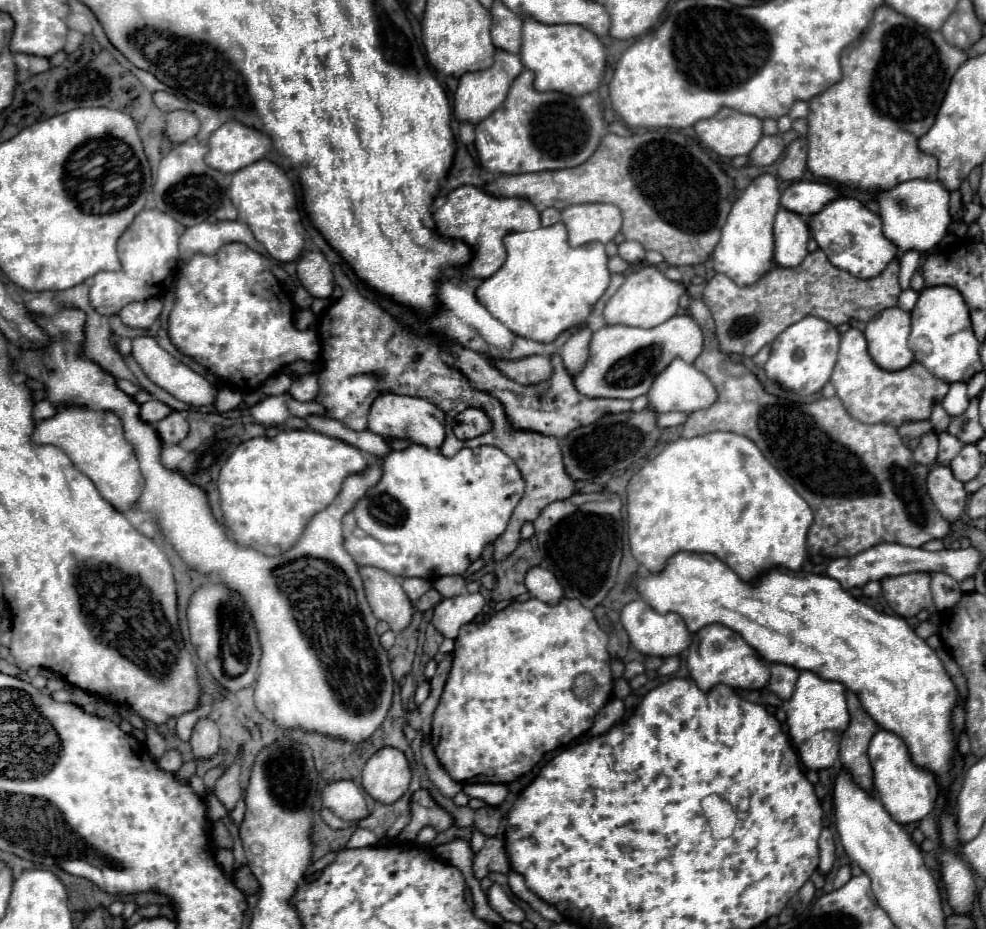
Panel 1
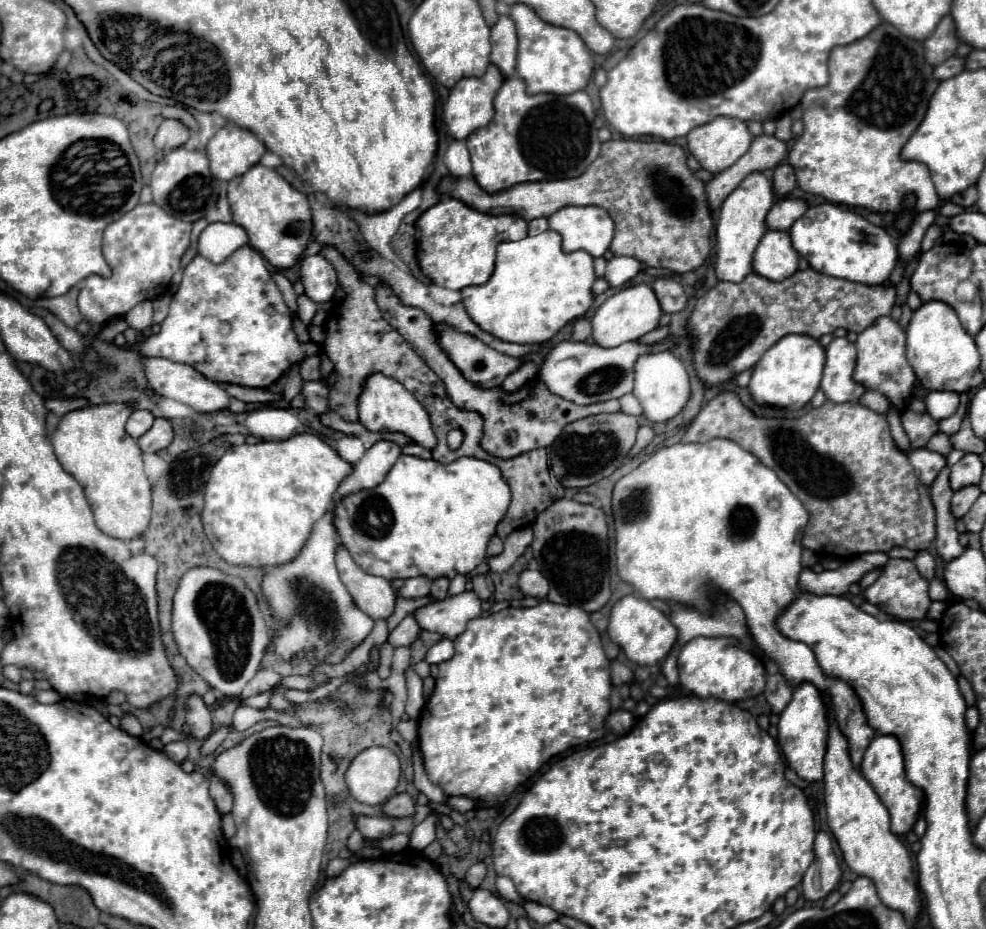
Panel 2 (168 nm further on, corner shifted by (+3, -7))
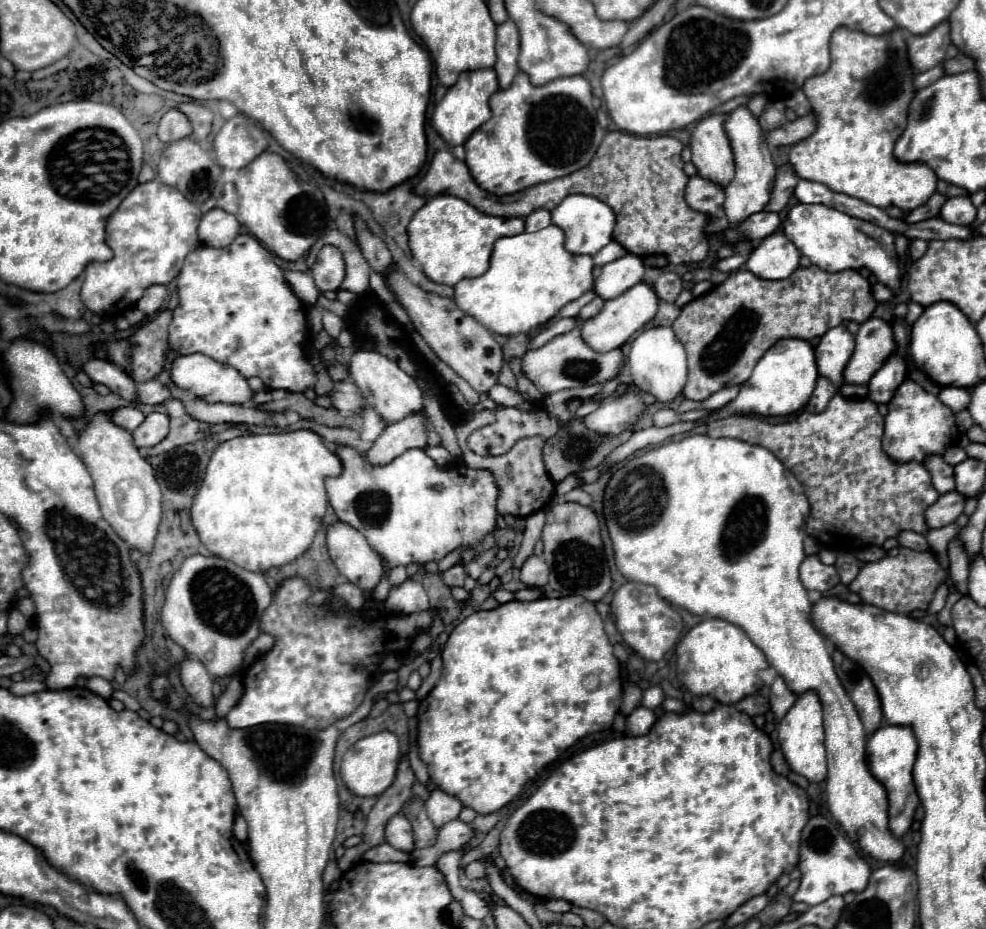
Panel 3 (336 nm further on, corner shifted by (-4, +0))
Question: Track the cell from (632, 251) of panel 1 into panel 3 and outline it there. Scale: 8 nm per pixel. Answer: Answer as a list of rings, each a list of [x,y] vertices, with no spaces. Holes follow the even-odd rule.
[[[626,254],[606,266],[602,266],[602,274],[594,282],[594,290],[602,300],[610,300],[620,296],[630,286],[642,282],[646,264],[640,256]]]

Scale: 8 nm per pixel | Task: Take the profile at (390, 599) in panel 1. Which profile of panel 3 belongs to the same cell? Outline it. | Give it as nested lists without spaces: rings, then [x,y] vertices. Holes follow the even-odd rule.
[[[344,522],[328,528],[328,552],[340,570],[360,590],[374,590],[384,578],[384,564],[370,548],[366,538]]]

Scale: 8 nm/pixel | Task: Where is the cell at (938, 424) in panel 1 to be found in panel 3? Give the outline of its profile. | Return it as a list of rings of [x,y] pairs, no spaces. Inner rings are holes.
[[[870,318],[856,334],[854,354],[844,370],[844,380],[848,384],[866,384],[884,366],[890,354],[898,354],[898,344],[894,340],[892,322]]]

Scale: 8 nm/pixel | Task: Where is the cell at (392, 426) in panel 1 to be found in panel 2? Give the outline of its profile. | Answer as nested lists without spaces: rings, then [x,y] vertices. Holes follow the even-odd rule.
[[[373,373],[365,379],[365,389],[357,399],[357,409],[359,409],[359,421],[369,431],[401,431],[425,449],[433,449],[437,445],[435,433],[431,429],[431,423],[423,405],[399,381],[385,377],[383,373]]]

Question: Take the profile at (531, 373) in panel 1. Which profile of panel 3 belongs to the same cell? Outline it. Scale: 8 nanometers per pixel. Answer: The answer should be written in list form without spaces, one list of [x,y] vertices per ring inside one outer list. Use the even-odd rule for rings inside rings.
[[[394,268],[388,274],[388,286],[392,288],[398,302],[408,312],[414,328],[422,334],[426,344],[436,352],[436,356],[442,362],[446,362],[450,368],[454,368],[456,374],[462,376],[478,394],[488,392],[496,384],[498,374],[500,374],[502,364],[504,364],[504,354],[502,354],[502,348],[494,340],[490,330],[486,330],[472,316],[464,314],[456,306],[454,300],[424,292],[422,288],[414,286],[398,268]]]

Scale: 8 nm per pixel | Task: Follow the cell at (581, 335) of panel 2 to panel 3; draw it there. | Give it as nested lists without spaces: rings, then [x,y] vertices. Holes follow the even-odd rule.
[[[594,298],[590,304],[586,304],[582,310],[580,310],[580,318],[582,320],[588,320],[588,318],[594,318],[600,310],[602,310],[602,304],[604,304],[604,300],[602,298]]]

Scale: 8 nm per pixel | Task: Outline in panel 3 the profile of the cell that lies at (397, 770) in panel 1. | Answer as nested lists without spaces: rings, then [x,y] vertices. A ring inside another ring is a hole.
[[[378,732],[358,740],[342,758],[342,780],[356,796],[380,796],[392,782],[400,762],[400,740],[392,732]]]

